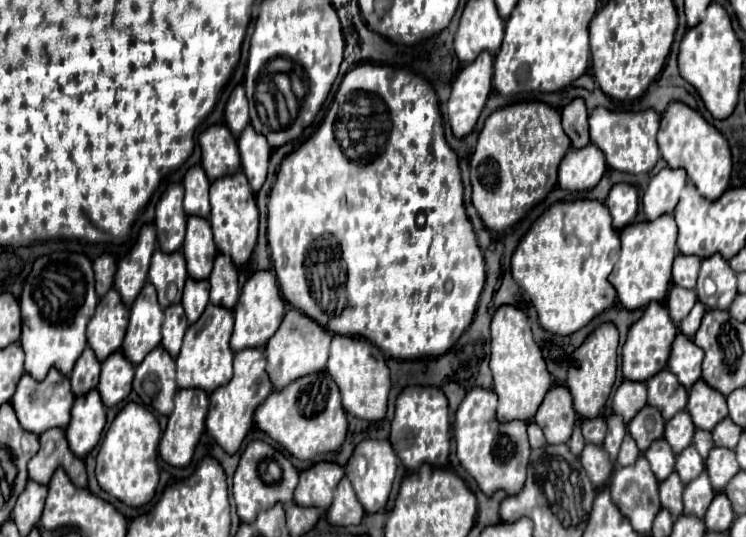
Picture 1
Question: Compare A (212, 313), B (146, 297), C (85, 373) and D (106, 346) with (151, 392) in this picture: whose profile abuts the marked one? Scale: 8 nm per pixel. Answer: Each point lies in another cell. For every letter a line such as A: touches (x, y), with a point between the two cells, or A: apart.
A: touches (175, 373)
B: touches (147, 353)
C: apart
D: apart

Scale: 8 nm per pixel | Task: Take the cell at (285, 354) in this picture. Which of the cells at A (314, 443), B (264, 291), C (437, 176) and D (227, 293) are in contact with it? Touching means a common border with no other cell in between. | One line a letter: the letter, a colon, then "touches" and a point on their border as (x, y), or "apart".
A: touches (299, 377)
B: touches (277, 329)
C: touches (311, 318)
D: apart

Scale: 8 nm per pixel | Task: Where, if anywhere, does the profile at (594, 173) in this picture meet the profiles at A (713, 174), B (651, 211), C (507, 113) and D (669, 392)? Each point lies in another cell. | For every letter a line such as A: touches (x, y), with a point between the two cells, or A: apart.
A: apart
B: apart
C: touches (558, 165)
D: apart

